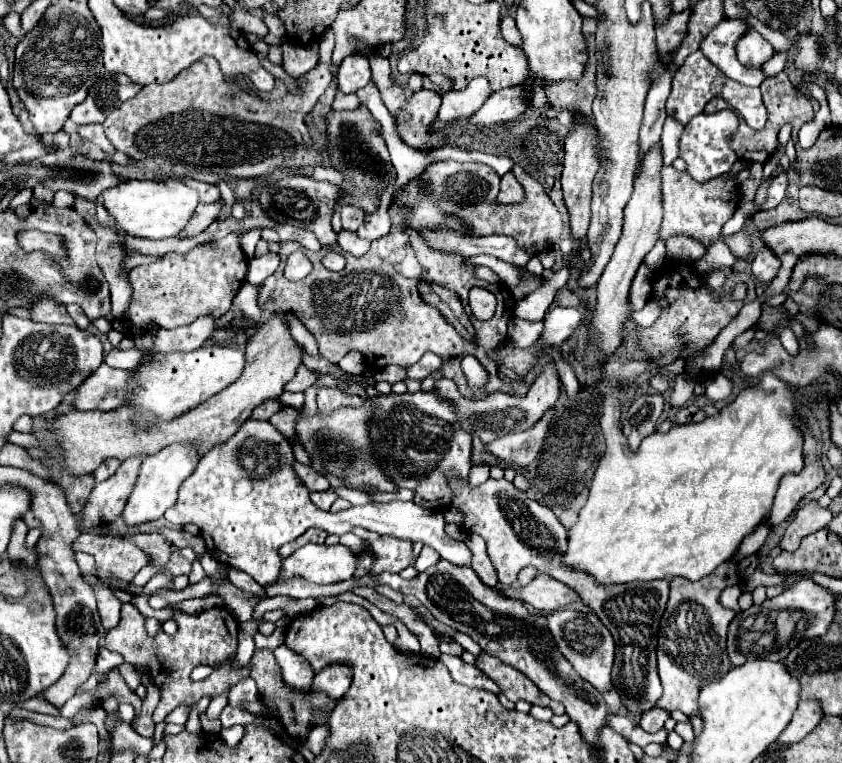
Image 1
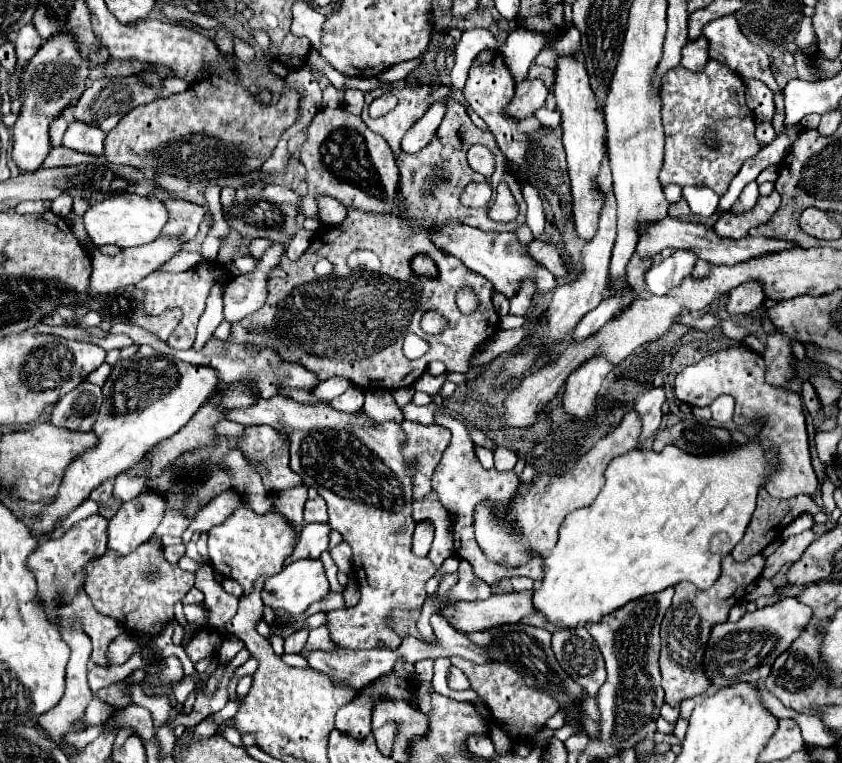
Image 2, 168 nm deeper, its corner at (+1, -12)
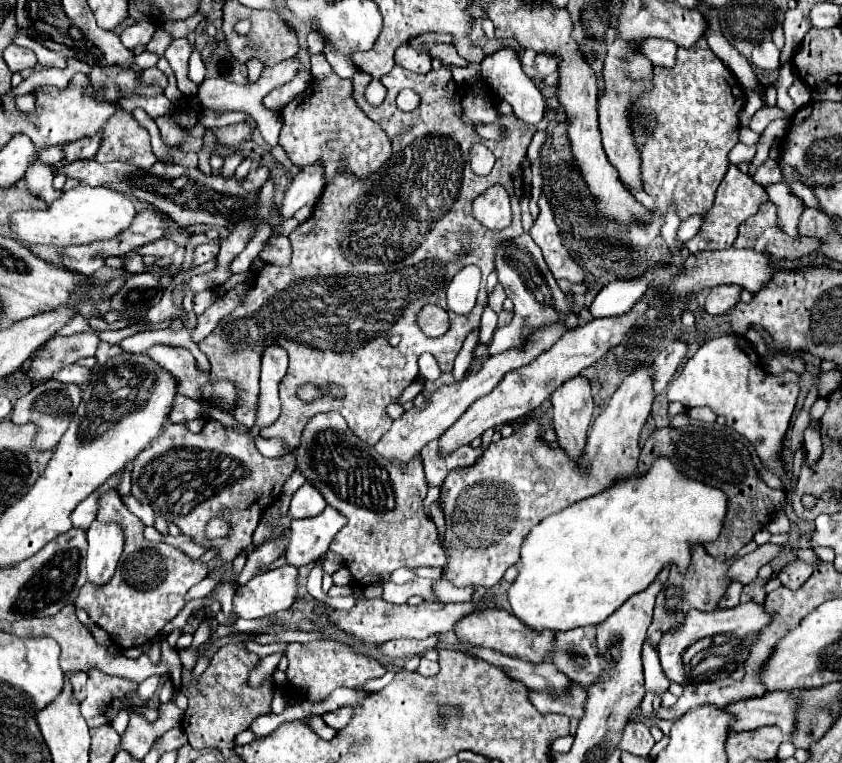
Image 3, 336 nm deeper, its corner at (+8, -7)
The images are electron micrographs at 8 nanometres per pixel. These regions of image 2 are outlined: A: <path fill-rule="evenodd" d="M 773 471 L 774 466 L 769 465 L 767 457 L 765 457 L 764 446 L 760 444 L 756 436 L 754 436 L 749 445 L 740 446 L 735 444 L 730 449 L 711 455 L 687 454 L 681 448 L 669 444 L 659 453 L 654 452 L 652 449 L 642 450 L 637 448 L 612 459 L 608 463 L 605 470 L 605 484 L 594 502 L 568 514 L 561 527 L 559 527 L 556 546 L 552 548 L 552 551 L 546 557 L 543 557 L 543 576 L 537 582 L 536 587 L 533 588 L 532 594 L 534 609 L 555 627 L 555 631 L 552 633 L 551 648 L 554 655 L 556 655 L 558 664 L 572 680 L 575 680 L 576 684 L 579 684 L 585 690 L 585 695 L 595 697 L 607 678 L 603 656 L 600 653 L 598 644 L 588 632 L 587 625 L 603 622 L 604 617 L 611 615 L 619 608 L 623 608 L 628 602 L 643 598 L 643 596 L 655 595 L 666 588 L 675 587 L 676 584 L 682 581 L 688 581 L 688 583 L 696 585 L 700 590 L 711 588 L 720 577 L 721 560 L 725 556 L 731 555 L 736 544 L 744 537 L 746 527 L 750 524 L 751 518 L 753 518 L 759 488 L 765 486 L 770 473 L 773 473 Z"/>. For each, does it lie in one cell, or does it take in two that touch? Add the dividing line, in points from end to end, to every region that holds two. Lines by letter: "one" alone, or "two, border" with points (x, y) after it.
A: two, border (586, 625), (578, 624), (575, 627), (555, 629)

